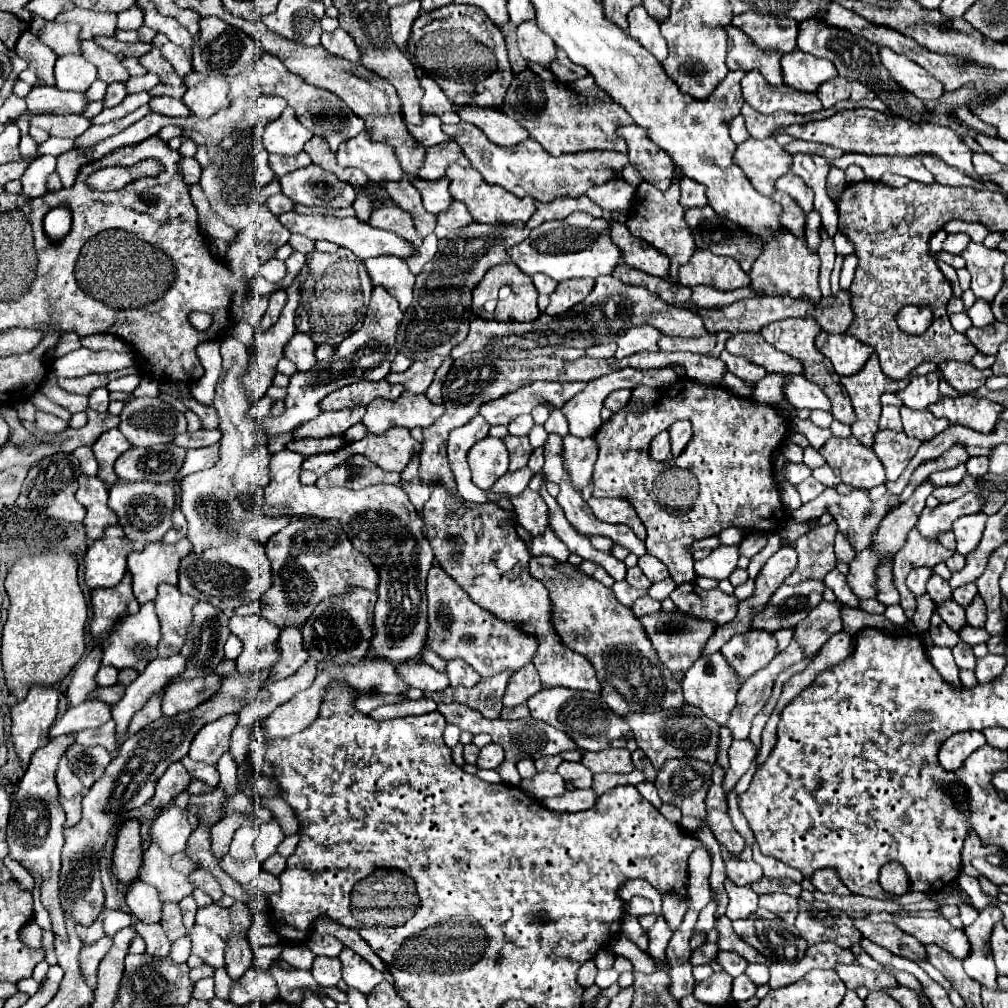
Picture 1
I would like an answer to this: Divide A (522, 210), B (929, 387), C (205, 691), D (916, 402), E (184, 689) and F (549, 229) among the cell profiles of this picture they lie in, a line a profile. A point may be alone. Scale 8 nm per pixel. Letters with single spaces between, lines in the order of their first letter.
A
B D
C E
F

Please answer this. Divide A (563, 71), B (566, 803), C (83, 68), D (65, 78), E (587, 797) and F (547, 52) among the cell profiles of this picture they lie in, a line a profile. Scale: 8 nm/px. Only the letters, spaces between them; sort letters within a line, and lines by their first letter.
A
B E
C D
F

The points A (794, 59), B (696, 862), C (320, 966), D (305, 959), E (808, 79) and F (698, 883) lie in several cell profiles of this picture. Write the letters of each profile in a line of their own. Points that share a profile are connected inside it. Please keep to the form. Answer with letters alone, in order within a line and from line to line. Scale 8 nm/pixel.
A E
B F
C
D

